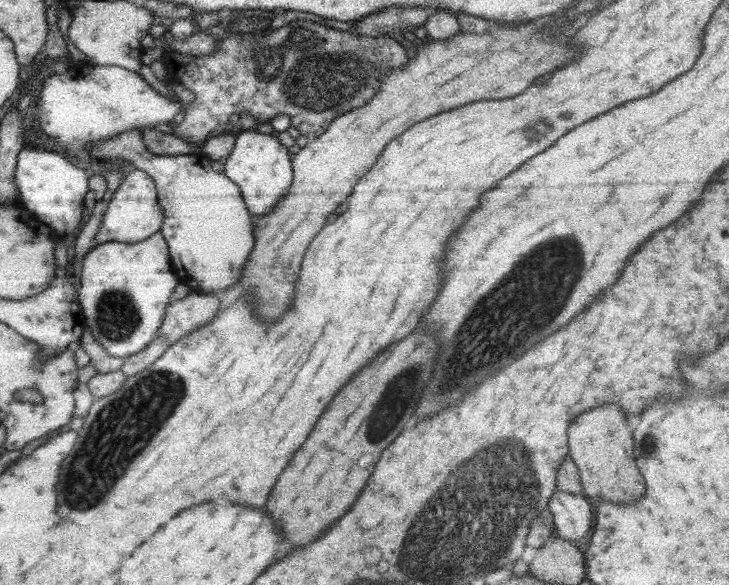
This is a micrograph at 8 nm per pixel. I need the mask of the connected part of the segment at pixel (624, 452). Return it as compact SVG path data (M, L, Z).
M618 404L596 406L570 424L567 446L569 455L578 467L584 496L593 498L596 505L600 501L634 502L646 490L632 452L632 432L628 428L622 406Z

